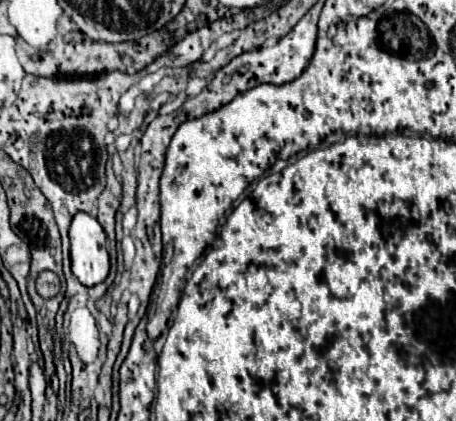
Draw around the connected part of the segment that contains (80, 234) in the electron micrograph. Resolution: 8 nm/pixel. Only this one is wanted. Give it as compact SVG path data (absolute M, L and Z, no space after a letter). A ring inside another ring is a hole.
M77 214L69 228L71 270L85 286L105 282L109 274L107 236L91 214Z

